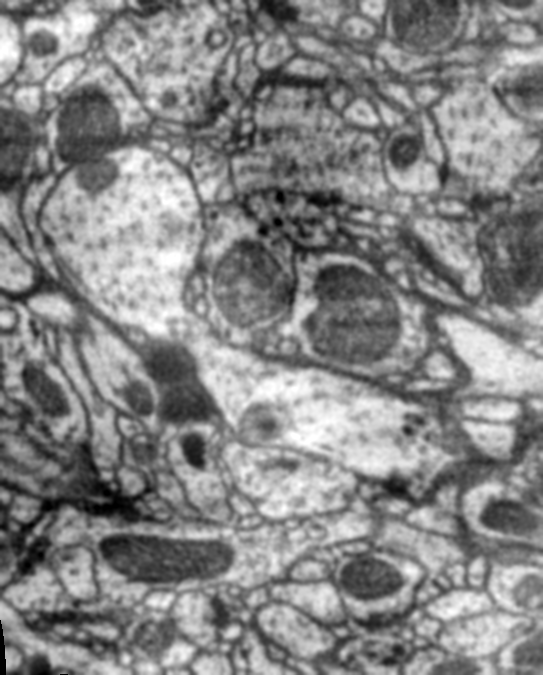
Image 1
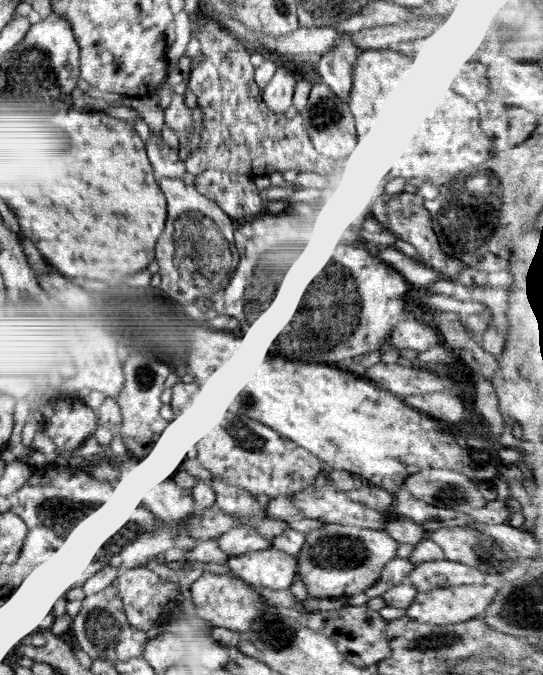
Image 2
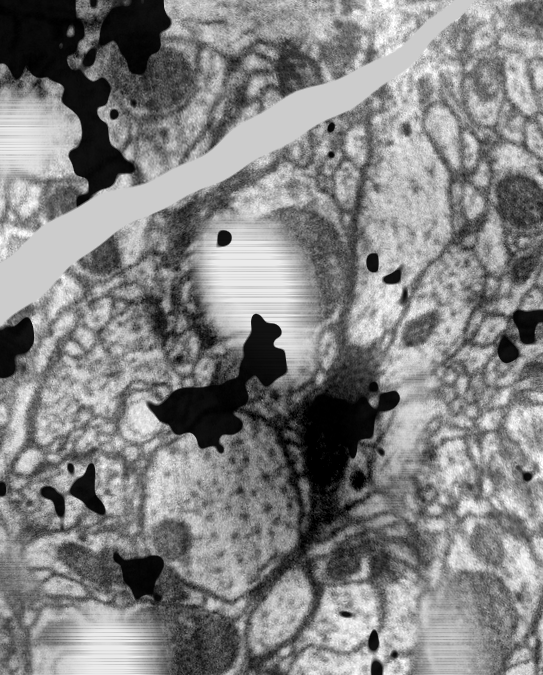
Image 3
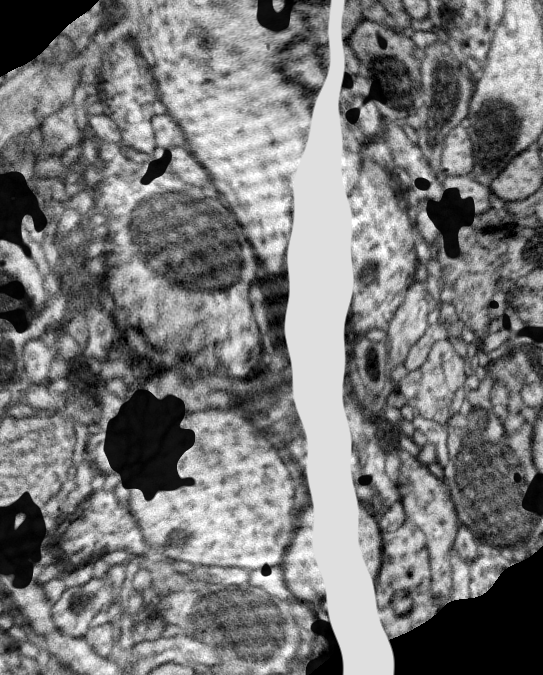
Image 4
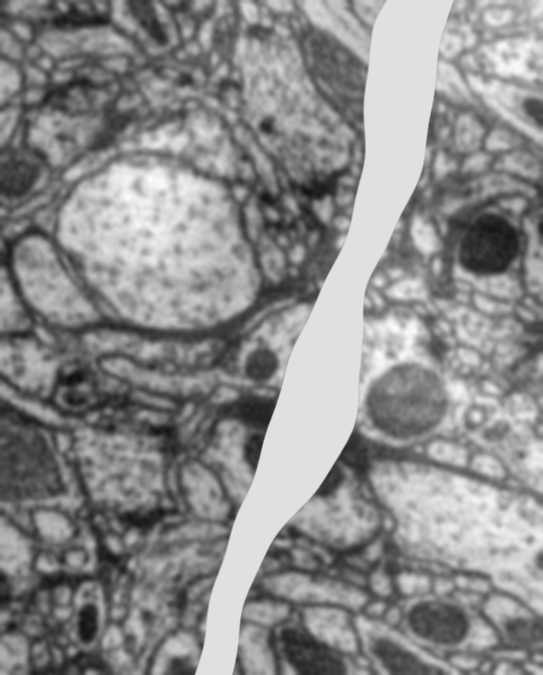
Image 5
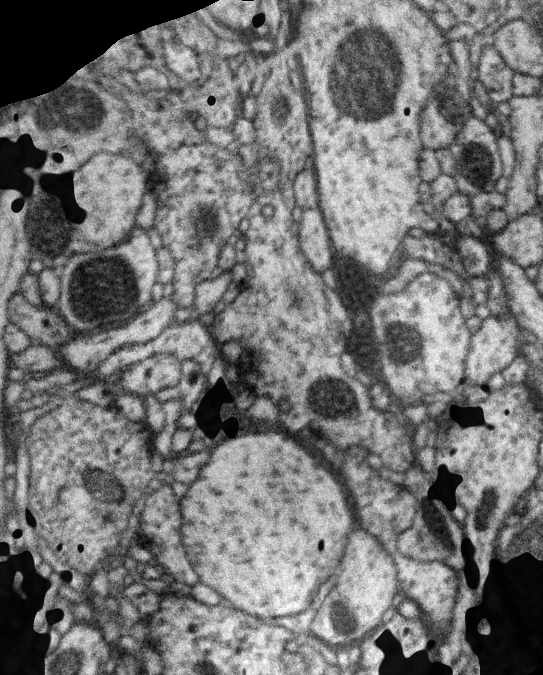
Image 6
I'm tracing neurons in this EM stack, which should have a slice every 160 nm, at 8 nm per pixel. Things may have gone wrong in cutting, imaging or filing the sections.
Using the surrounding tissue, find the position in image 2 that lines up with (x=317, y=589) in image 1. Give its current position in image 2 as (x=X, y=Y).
(x=274, y=567)

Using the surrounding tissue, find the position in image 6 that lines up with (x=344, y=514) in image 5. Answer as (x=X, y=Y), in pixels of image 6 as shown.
(x=429, y=296)

